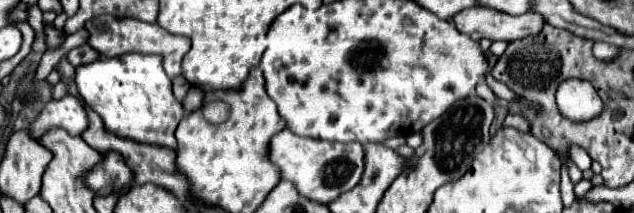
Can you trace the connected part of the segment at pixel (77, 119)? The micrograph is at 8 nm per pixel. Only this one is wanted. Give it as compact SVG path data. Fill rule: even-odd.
M66 95L60 101L52 99L30 123L28 131L30 131L30 137L38 141L50 129L64 129L68 133L82 135L86 127L88 127L88 117L82 103L76 97Z

